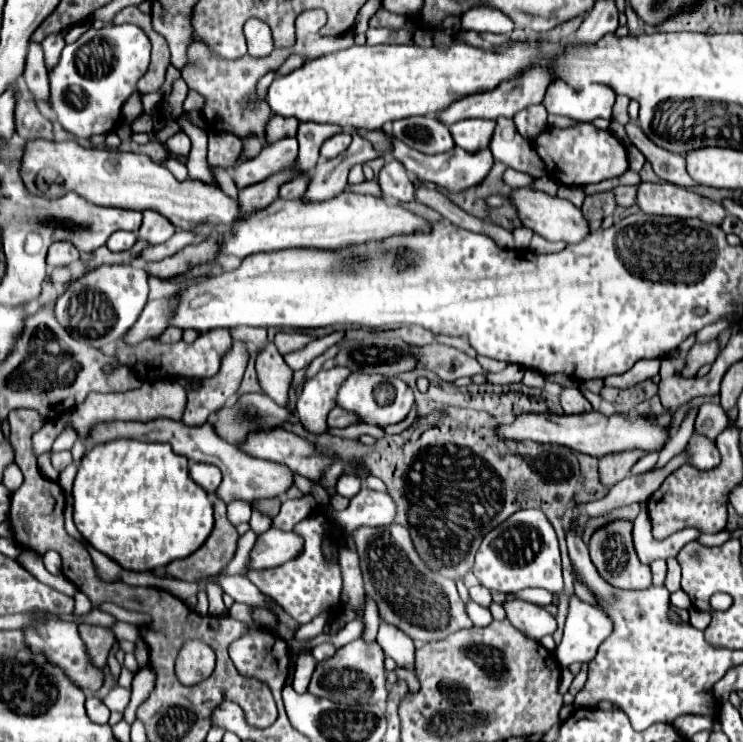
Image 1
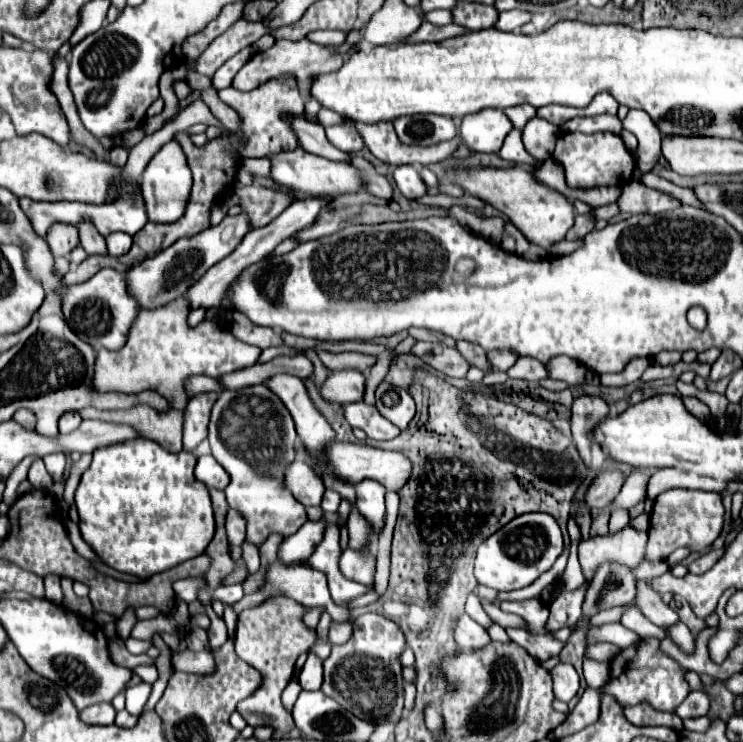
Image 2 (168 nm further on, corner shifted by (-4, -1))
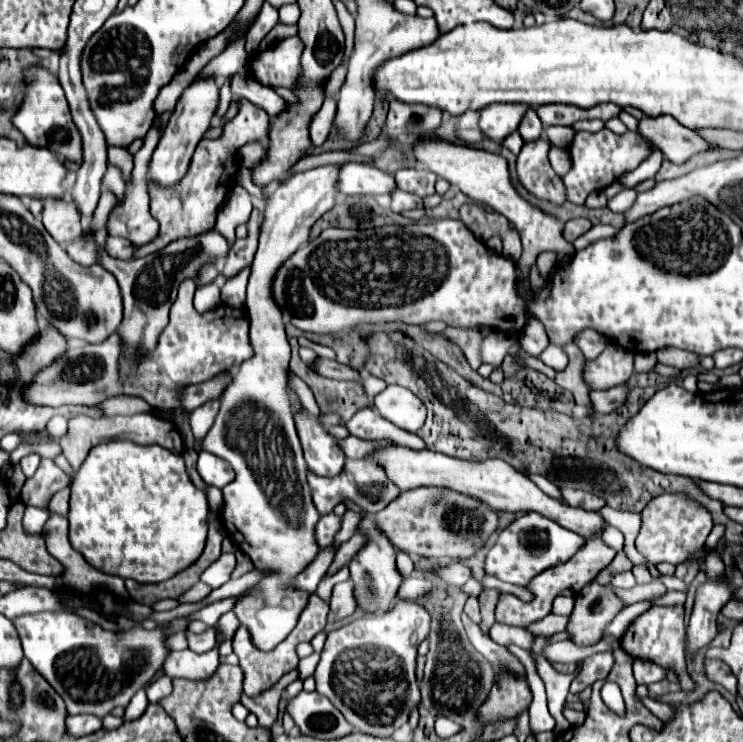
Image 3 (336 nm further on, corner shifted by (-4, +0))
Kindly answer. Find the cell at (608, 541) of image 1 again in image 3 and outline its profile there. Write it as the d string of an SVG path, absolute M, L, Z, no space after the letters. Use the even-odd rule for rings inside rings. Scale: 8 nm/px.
M592 582L576 596L576 606L566 626L568 640L580 648L598 644L606 626L622 608L624 604L606 586Z

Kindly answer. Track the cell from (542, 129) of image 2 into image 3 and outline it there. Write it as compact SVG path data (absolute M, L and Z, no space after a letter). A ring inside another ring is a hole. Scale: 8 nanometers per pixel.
M544 136L536 142L526 142L516 158L516 174L518 182L532 196L562 206L566 202L564 182L552 170L548 162L548 150L550 150L550 140L546 140Z

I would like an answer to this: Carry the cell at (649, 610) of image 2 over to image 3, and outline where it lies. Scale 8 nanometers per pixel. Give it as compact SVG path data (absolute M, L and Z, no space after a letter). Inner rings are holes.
M624 570L624 572L614 574L610 584L618 586L618 588L632 588L632 586L636 584L636 580L634 580L634 576L632 576L632 572L630 572L630 570Z

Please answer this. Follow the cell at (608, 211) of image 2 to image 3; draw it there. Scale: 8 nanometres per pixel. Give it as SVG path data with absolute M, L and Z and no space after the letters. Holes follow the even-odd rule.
M576 218L576 220L570 220L564 224L564 230L562 230L562 236L568 240L568 242L574 242L578 236L582 236L584 232L590 230L590 222L586 218Z

